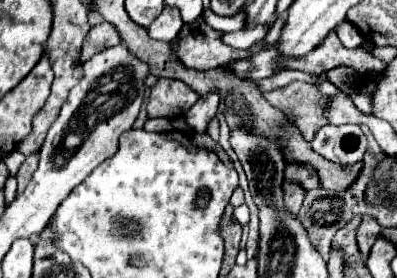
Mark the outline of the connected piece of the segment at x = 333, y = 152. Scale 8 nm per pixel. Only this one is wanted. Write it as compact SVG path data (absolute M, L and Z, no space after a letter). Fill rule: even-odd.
M327 124L315 132L311 148L331 162L349 166L363 158L367 150L367 140L361 128L355 124L343 124L343 126Z

